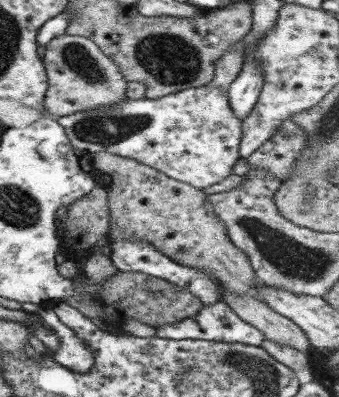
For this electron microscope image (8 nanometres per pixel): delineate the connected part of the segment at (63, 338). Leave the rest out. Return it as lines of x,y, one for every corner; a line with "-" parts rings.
43,306
34,314
60,337
60,347
53,353
53,359
78,374
88,372
93,365
93,354
88,345
59,319
52,307

